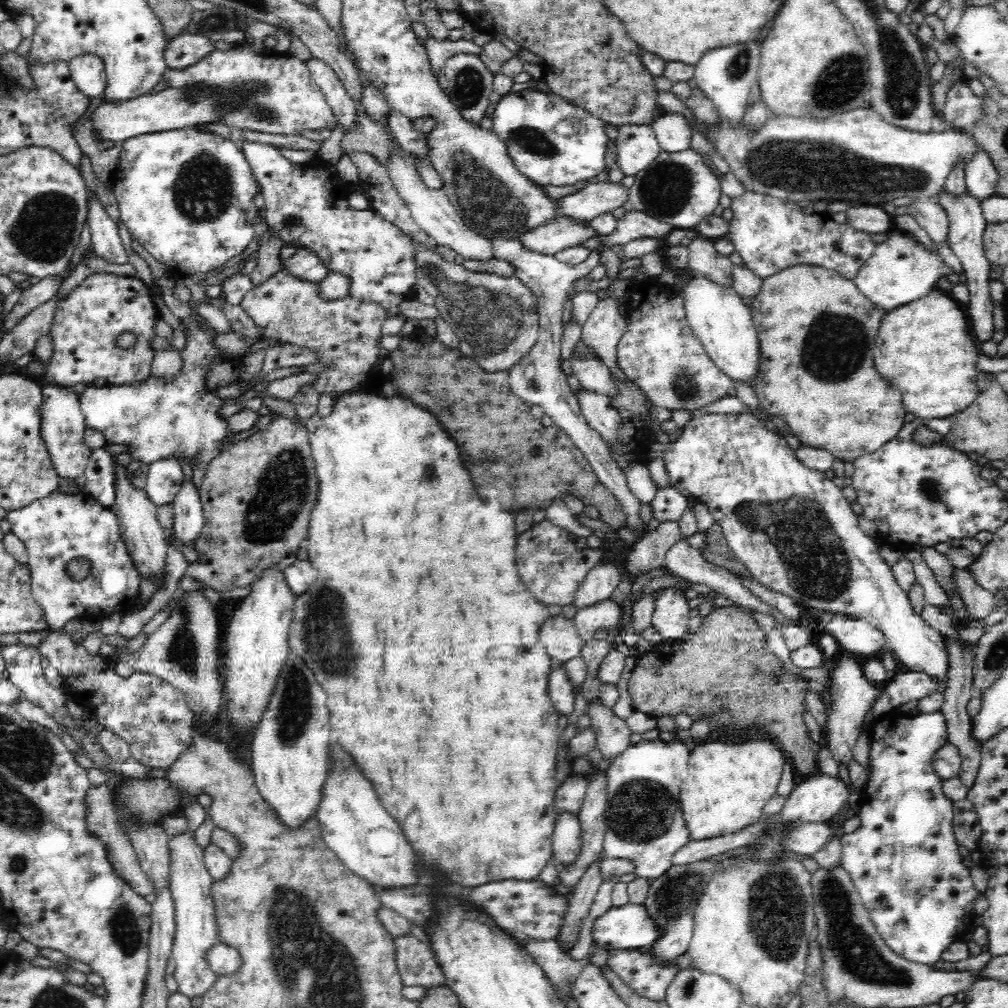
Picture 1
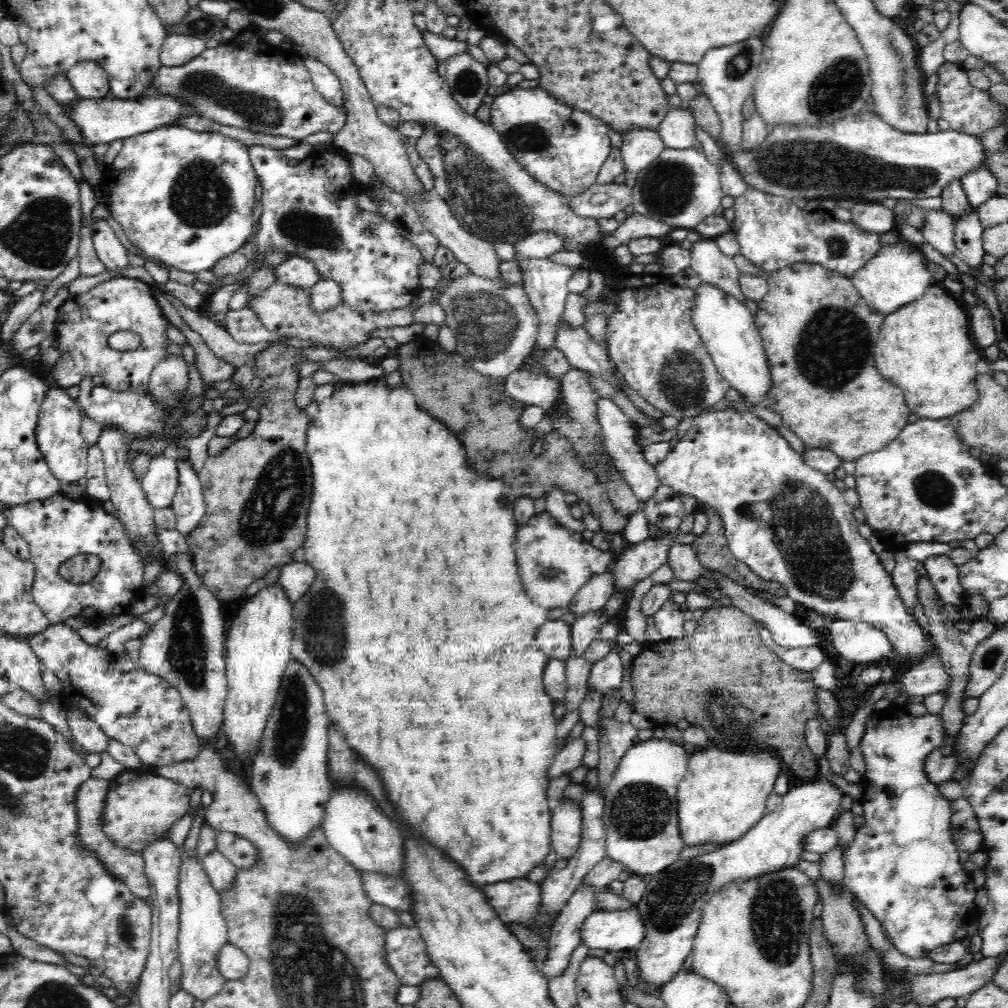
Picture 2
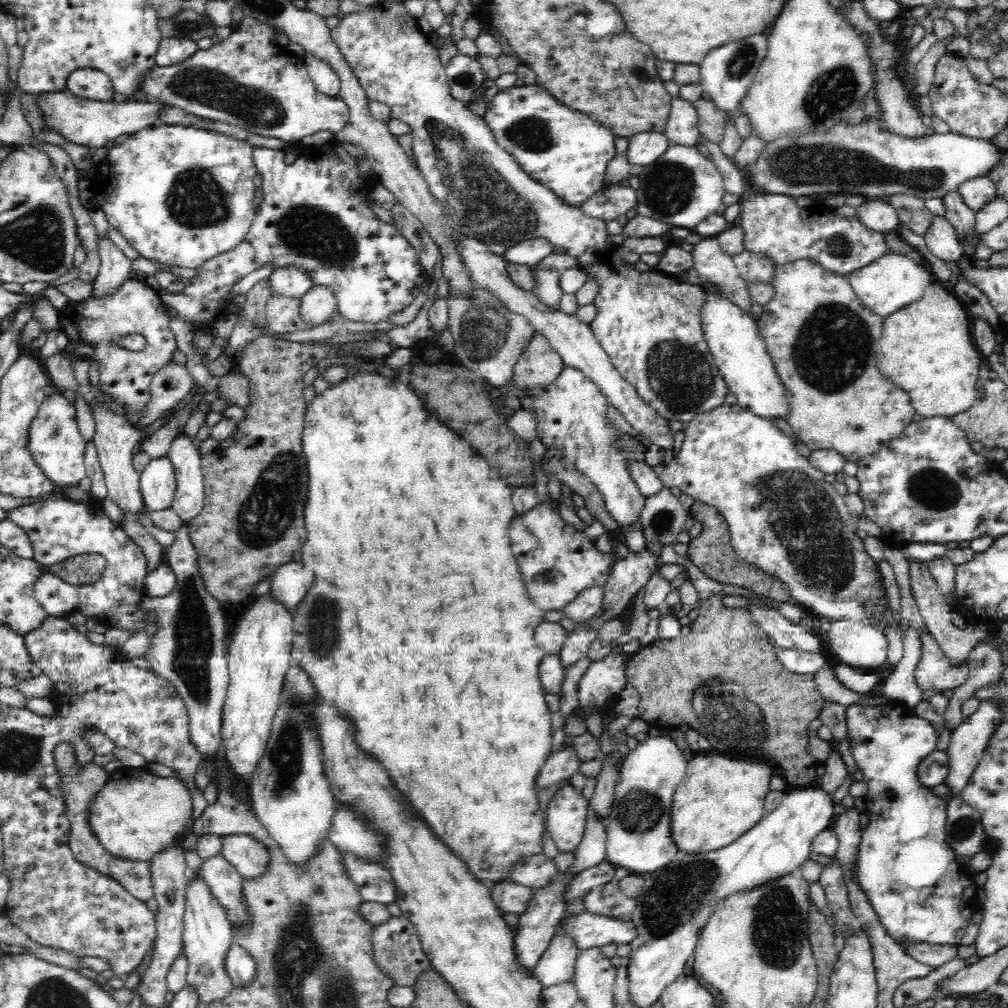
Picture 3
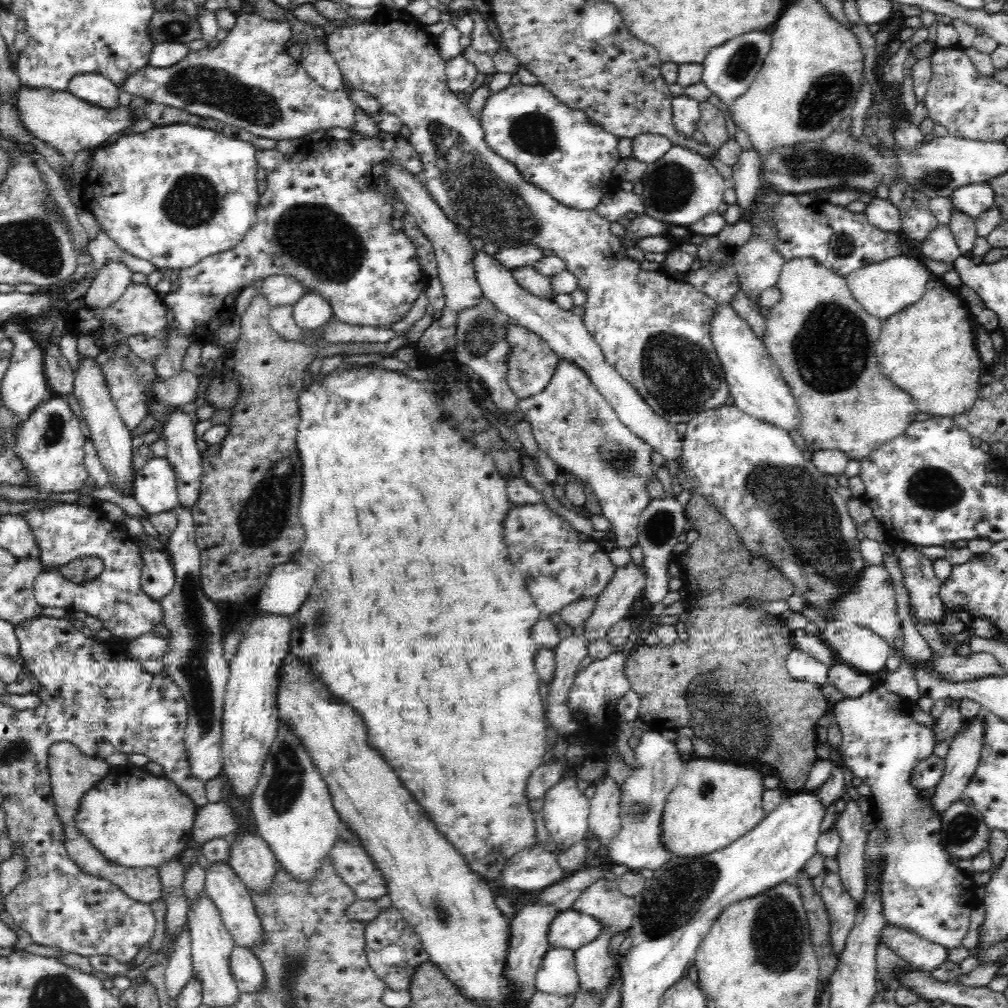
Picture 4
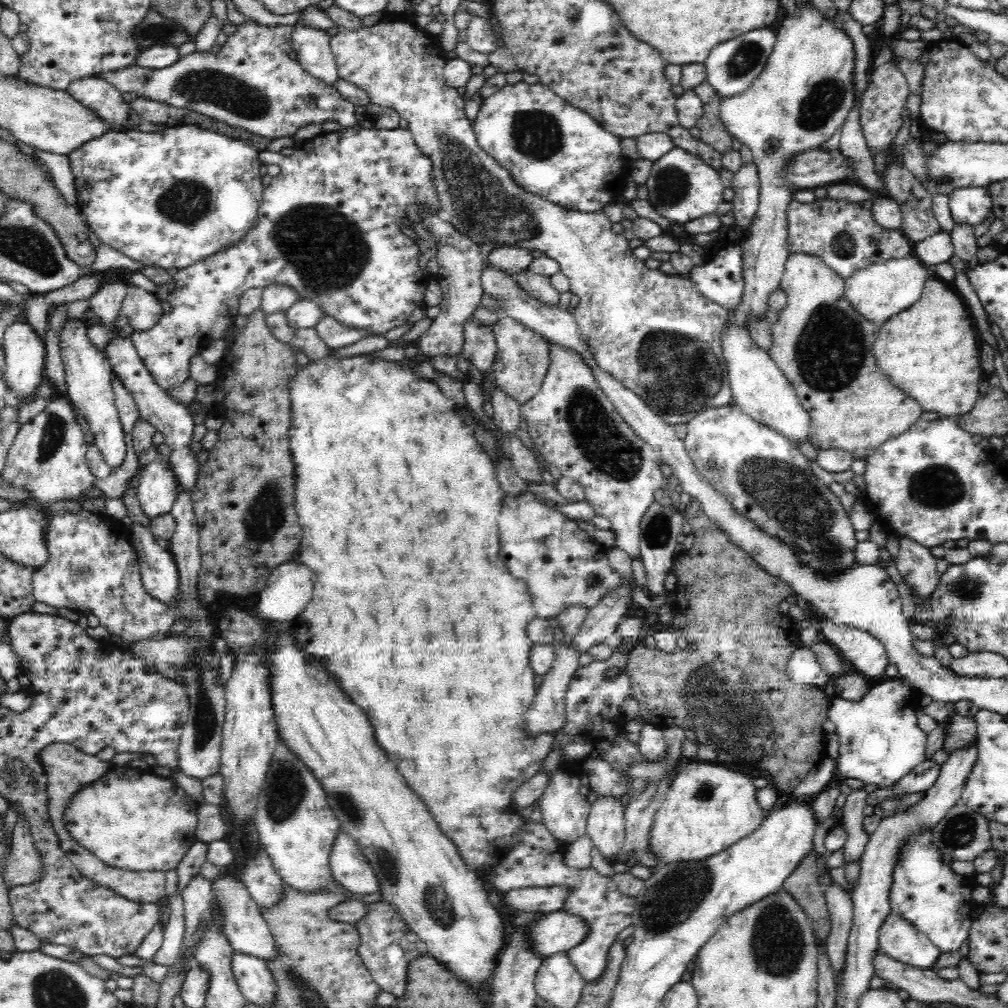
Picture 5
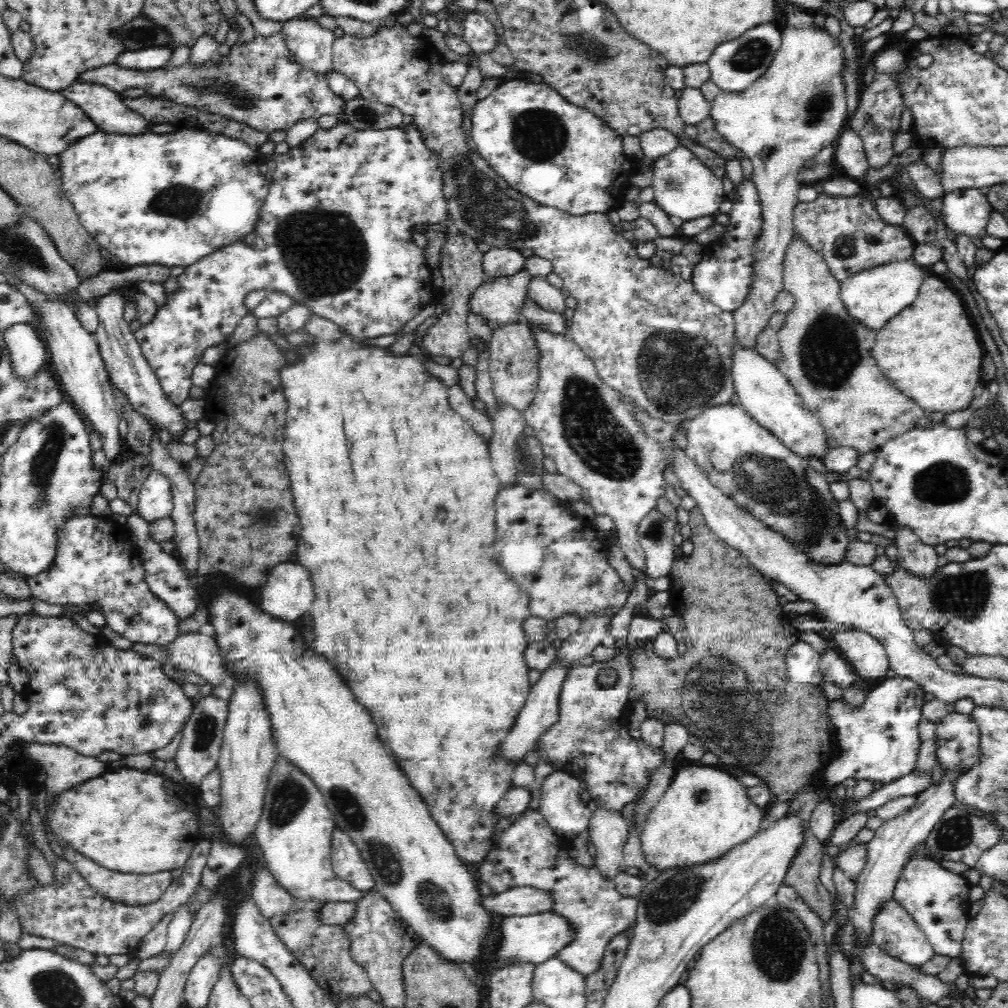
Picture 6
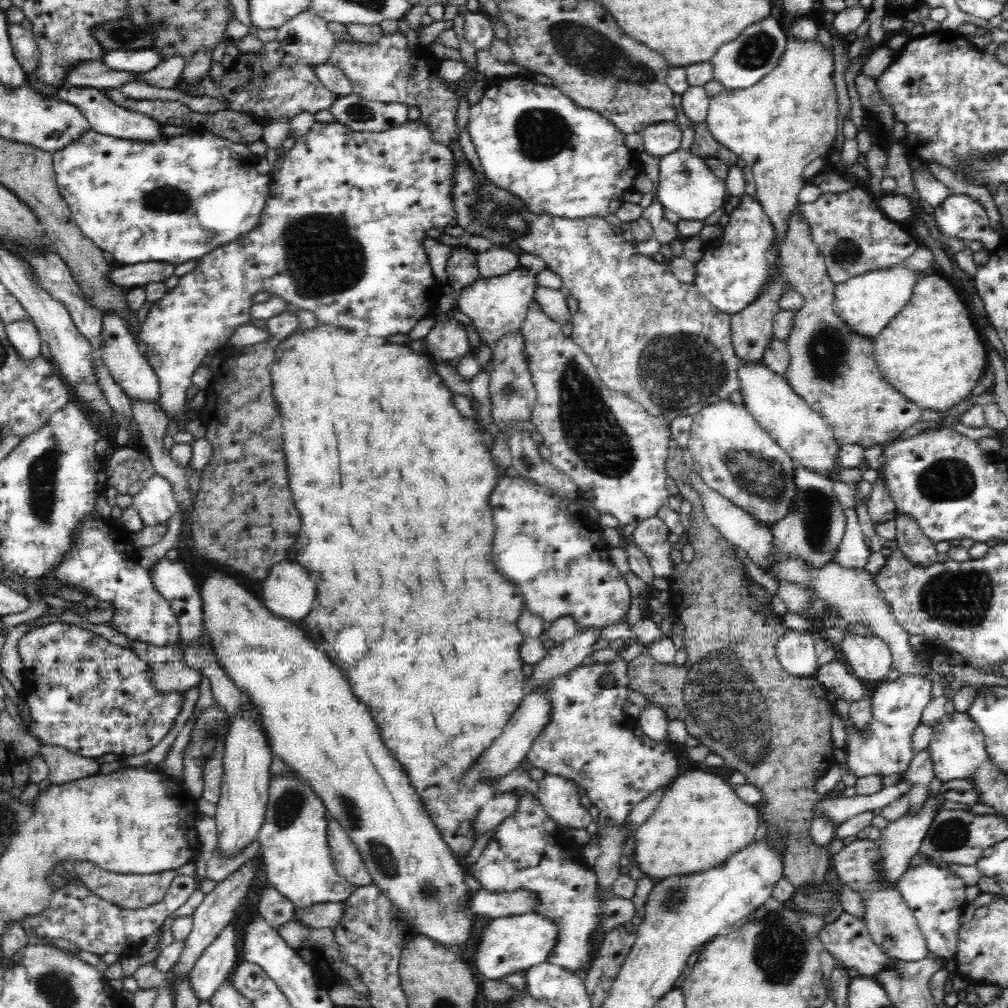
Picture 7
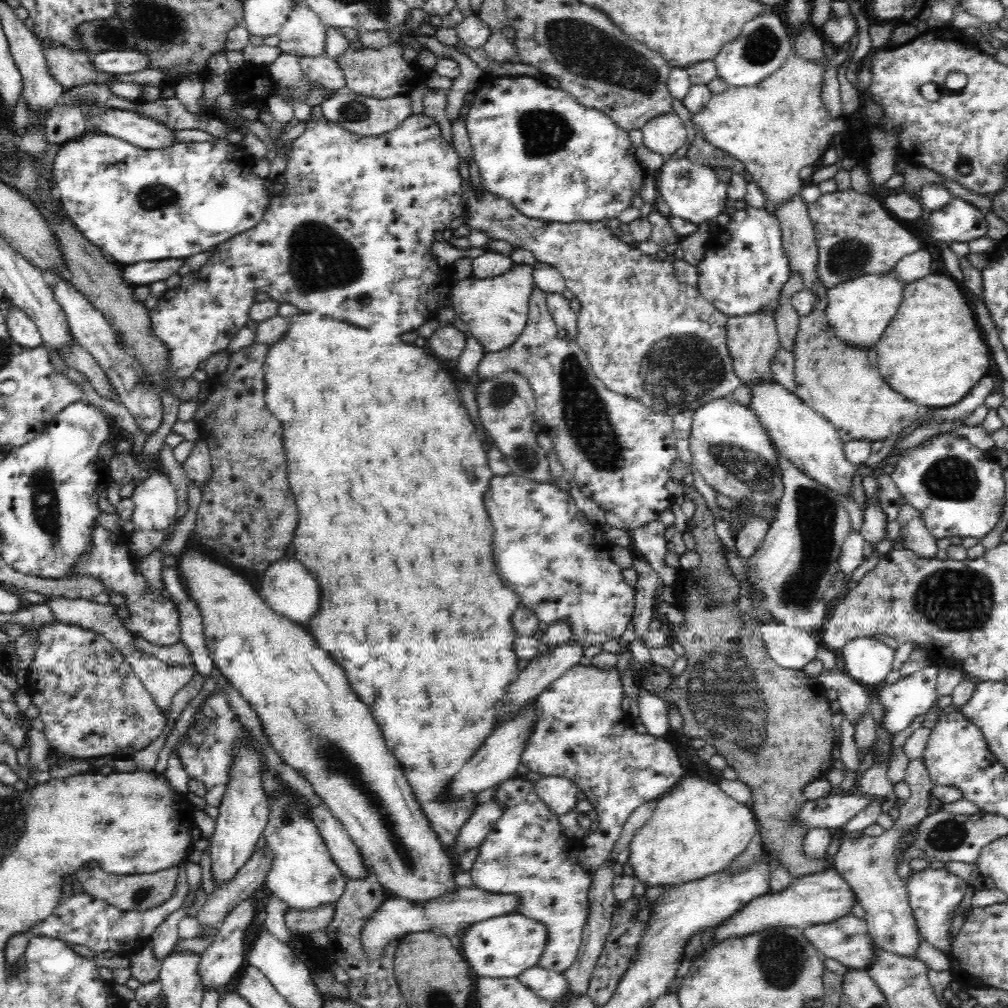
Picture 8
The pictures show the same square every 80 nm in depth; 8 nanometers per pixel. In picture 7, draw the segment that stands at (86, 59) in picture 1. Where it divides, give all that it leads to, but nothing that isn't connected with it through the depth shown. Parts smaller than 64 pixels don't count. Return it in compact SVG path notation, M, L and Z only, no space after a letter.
M64 86L57 93L60 100L77 106L87 119L91 129L100 134L143 143L156 142L159 139L166 138L162 131L163 126L160 123L145 116L145 114L126 110L123 106L116 106L116 103L113 103L101 89L96 87Z

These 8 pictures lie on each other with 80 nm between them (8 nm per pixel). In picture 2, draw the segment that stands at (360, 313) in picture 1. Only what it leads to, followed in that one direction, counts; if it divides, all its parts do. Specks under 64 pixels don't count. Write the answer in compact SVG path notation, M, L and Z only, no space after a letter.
M274 282L272 286L268 287L267 291L258 295L251 302L251 310L254 311L260 323L264 324L266 330L270 332L290 337L290 339L312 340L325 348L346 349L347 347L356 347L363 344L363 342L367 341L368 334L378 328L404 327L415 322L414 311L425 304L429 304L432 290L422 288L406 308L384 310L381 313L366 311L363 315L352 311L346 305L342 305L342 302L336 305L331 311L314 313L308 307L308 294L309 291L294 289L292 285Z

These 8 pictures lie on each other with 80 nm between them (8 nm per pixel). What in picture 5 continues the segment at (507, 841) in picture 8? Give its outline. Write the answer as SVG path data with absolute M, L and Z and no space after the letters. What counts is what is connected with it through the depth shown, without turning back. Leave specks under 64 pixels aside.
M529 818L523 829L519 830L518 844L504 854L504 858L500 860L499 866L486 873L482 873L482 876L484 876L485 881L489 883L491 888L501 894L523 888L564 887L568 889L568 898L564 900L564 906L560 910L571 915L579 915L590 927L587 938L580 942L580 945L574 946L574 948L566 952L566 957L576 967L585 983L598 980L599 976L604 972L604 966L607 966L607 954L610 946L617 940L617 936L624 928L633 924L632 917L635 913L635 898L623 895L613 882L612 877L602 876L592 867L576 870L566 866L564 864L563 846L556 841L556 838L552 837L552 833L548 831L543 821L535 822L532 821L532 818Z

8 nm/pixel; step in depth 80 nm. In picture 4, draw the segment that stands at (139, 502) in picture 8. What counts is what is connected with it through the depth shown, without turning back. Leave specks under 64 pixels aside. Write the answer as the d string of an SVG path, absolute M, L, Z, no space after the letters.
M166 458L150 460L135 475L133 497L148 516L178 505L175 472Z

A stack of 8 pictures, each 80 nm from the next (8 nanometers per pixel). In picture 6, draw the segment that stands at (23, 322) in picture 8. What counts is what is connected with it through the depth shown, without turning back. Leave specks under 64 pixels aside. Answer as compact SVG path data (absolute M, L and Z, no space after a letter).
M20 323L13 324L4 333L4 341L10 357L15 376L22 381L32 378L44 364L48 364L45 342L38 334L37 328Z

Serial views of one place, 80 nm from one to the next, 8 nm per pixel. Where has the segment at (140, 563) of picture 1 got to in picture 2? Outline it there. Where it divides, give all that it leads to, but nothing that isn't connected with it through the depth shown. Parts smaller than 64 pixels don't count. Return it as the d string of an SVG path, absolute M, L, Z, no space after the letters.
M120 428L102 429L97 438L96 446L101 451L103 464L105 467L106 482L109 488L109 499L116 507L119 521L124 527L125 534L133 546L139 550L139 554L143 556L144 562L148 558L148 550L155 548L155 554L161 555L160 546L157 546L156 541L156 525L154 525L154 508L148 503L146 495L144 495L141 487L141 479L138 478L132 471L132 462L128 459L130 445L138 439L136 434L130 434L126 430Z

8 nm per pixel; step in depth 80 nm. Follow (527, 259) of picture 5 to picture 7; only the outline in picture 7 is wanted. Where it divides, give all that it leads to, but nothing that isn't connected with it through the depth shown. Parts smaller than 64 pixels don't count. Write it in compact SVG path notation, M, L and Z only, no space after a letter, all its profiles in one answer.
M499 246L492 247L477 253L476 266L478 275L482 278L502 276L519 267L518 255Z

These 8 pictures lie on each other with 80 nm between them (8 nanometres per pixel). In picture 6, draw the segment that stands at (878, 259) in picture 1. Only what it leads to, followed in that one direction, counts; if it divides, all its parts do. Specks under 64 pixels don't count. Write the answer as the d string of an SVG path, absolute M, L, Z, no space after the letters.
M911 258L875 266L840 282L839 298L853 320L877 334L892 316L896 316L904 306L914 302L920 284L930 273L930 270L914 265Z

